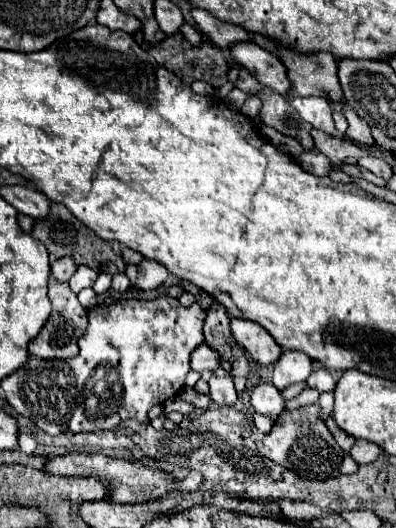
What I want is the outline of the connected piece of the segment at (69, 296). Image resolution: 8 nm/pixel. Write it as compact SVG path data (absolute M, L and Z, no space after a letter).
M54 278L48 280L48 298L52 302L52 316L40 334L30 342L30 354L50 360L50 358L74 358L78 354L78 338L88 326L86 308L78 302L78 296L70 290L68 284L60 284Z

